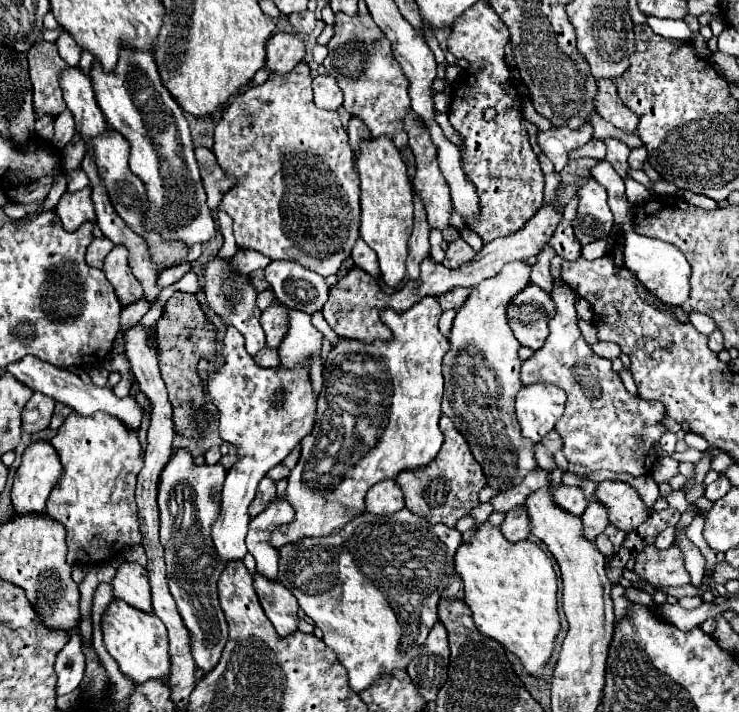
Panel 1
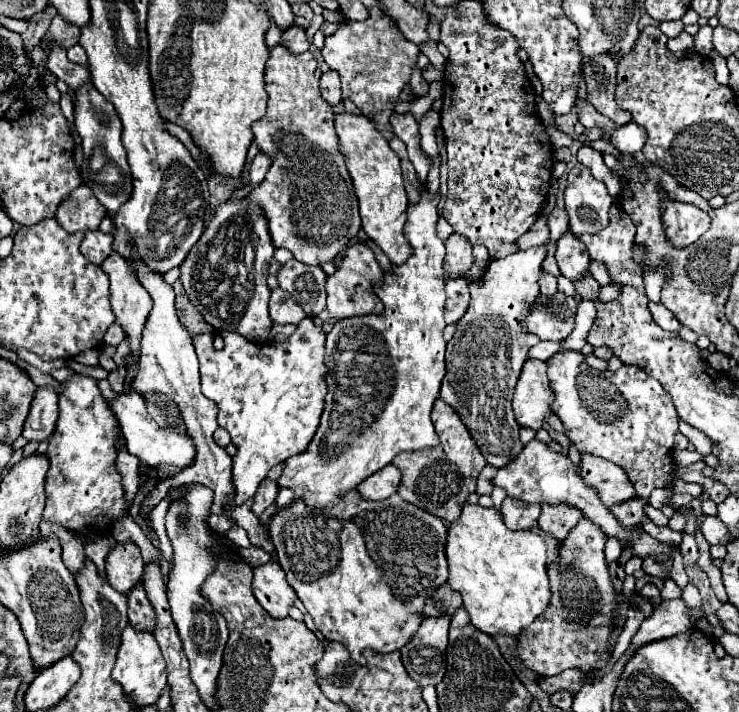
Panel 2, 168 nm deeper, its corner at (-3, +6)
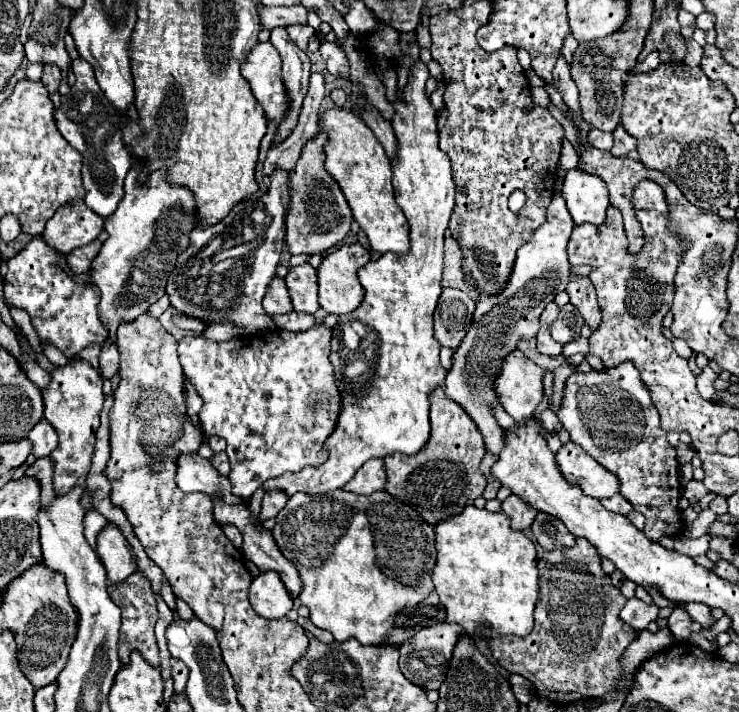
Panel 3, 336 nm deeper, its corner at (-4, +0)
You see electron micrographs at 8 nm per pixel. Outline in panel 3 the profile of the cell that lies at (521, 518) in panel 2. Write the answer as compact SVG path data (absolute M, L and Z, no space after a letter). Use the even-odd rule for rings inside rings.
M511 494L505 502L503 502L503 512L509 516L511 520L511 528L513 530L525 530L533 524L537 510L531 510L531 506L527 506L519 496Z

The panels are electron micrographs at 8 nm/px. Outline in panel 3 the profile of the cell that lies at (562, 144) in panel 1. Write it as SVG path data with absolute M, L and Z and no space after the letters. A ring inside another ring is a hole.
M593 128L593 130L589 130L589 134L587 134L587 142L591 142L595 148L611 150L611 146L613 146L613 134Z

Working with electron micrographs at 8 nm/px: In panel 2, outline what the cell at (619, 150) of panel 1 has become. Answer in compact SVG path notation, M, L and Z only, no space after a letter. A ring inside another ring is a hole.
M582 98L576 100L576 110L578 110L578 122L580 122L584 128L586 128L586 124L596 124L596 126L600 126L600 128L604 128L604 130L608 132L604 140L610 140L612 132L618 128L618 126L614 126L612 120L608 120L608 118L602 116L600 112L596 112L596 110L594 110L586 100L582 100Z

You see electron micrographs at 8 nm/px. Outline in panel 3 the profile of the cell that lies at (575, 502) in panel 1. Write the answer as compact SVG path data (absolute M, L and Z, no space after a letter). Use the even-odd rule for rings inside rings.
M539 512L533 526L533 536L535 540L543 546L543 550L563 550L567 546L575 544L575 536L569 534L569 530L563 526L563 522L559 522L557 518L551 518L549 514Z

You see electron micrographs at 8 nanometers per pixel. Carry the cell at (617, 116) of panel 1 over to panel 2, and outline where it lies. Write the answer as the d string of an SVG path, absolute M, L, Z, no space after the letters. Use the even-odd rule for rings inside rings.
M582 56L582 72L588 86L588 102L614 124L630 122L630 112L618 108L614 100L616 88L616 60L614 56Z

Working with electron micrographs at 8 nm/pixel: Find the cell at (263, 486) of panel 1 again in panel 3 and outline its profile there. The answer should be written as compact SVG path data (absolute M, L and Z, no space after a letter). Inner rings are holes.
M269 490L263 496L263 504L261 504L261 512L259 512L259 520L267 520L267 518L275 518L277 512L287 504L287 494L283 494L283 490Z

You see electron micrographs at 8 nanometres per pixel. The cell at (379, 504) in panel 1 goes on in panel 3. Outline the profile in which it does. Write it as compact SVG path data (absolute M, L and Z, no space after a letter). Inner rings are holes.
M375 458L371 462L365 462L357 470L357 474L351 478L351 482L347 482L345 490L369 496L373 492L385 490L385 484L387 484L387 474L385 474L385 468L383 468L383 460Z

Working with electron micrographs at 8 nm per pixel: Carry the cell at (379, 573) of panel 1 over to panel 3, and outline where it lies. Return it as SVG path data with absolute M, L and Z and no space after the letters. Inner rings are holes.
M335 490L321 494L321 498L311 498L299 492L289 498L275 520L273 538L281 554L299 570L303 582L297 600L309 608L311 622L321 630L329 630L337 642L355 638L365 646L381 646L395 628L399 612L417 606L435 590L431 580L437 562L435 532L411 506L391 494L375 492L371 496L359 496L347 490Z

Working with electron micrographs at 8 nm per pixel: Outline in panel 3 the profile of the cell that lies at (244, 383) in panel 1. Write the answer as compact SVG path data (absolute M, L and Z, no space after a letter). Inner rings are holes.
M315 326L307 332L273 330L271 336L233 338L229 342L213 342L205 336L185 336L179 342L179 360L185 376L193 382L203 398L199 418L209 436L227 440L225 452L231 460L231 492L239 498L251 498L253 492L269 478L285 472L301 472L305 466L323 462L323 442L335 428L339 414L339 390L329 362L331 330Z

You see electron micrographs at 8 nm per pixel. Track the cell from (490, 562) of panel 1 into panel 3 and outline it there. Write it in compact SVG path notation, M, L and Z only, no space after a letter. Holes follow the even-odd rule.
M467 506L461 514L435 526L437 566L433 570L435 592L447 608L447 622L461 624L463 630L475 640L489 640L495 636L527 636L533 630L533 612L539 600L537 576L537 550L535 544L523 534L509 528L509 518L503 512L479 510Z

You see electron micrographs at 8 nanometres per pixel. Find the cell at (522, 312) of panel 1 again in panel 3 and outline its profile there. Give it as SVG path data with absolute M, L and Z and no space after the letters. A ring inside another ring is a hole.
M565 304L559 310L557 320L549 326L549 334L555 342L567 344L567 342L579 338L581 328L583 328L583 316L579 314L579 310L575 310L573 304Z

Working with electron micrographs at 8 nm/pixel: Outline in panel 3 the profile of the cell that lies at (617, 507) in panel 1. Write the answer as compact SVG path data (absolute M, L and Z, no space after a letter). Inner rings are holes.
M573 442L563 444L563 448L555 456L559 462L561 474L565 474L569 482L579 484L587 496L605 500L605 498L611 498L613 494L619 494L619 488L621 488L619 478L607 468L603 468L599 462L595 462L577 444Z

